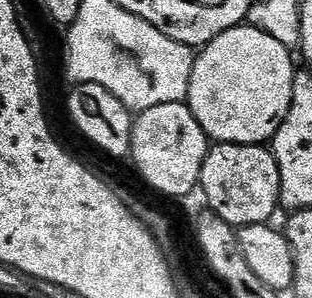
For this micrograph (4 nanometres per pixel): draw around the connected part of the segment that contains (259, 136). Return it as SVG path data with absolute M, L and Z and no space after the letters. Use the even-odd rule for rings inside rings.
M249 24L234 26L201 47L192 68L188 105L200 128L204 128L207 139L215 143L231 142L241 146L261 146L273 139L274 133L288 116L288 108L292 108L296 67L290 54L291 47L280 44L280 40Z

